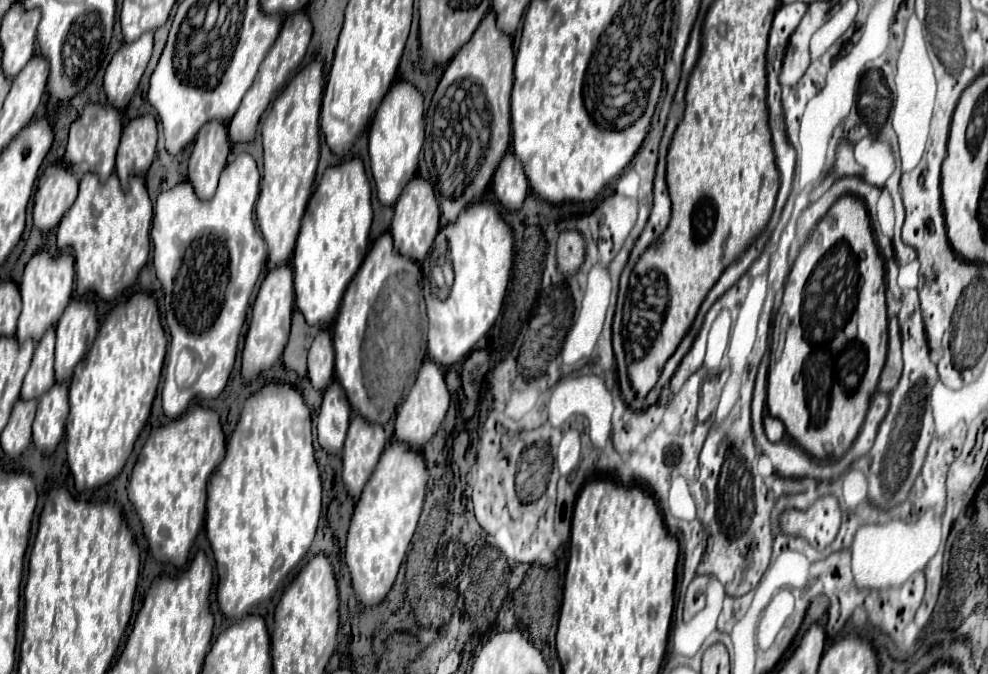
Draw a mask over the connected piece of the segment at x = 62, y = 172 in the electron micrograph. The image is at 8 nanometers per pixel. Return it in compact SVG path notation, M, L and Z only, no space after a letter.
M51 165L39 179L33 205L33 223L39 231L47 233L59 225L67 209L77 199L79 179L61 165Z

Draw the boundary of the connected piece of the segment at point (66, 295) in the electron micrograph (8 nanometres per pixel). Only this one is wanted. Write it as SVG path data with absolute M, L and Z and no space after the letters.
M43 249L31 257L19 287L23 297L23 311L17 325L19 343L25 343L27 339L33 339L35 343L39 343L39 339L43 337L43 331L47 331L47 327L57 325L67 303L73 297L73 279L75 279L75 269L73 269L73 257L69 253L59 253L57 257L51 257Z

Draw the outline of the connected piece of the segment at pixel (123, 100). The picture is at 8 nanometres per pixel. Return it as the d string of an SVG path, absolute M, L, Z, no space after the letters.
M143 33L135 43L131 45L125 43L113 55L105 73L103 87L111 107L115 107L117 111L123 111L129 105L141 81L141 75L149 63L151 51L153 51L153 33Z

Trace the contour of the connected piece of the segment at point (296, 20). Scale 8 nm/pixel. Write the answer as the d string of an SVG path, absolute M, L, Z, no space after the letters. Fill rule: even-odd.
M305 11L293 13L293 15L289 15L285 19L277 41L273 43L271 51L267 53L267 57L265 57L265 61L261 65L257 81L247 91L247 95L241 101L239 111L233 115L233 119L229 123L229 139L233 143L249 143L249 141L253 141L257 137L257 125L259 125L261 115L265 113L269 103L277 97L277 93L283 89L283 85L285 85L287 77L291 75L293 67L299 67L299 63L303 61L303 57L307 53L307 47L309 47L309 41L311 41L311 35L313 35L313 25L311 25L311 21L309 21Z

